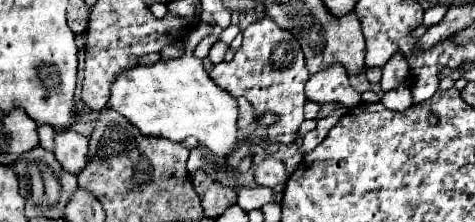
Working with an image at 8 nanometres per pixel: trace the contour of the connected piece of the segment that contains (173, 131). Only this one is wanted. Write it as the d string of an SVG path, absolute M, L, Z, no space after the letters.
M199 22L185 40L185 54L175 60L159 60L151 66L133 66L115 76L111 84L111 96L107 108L125 116L143 136L167 138L183 142L187 136L195 136L199 144L209 148L213 156L229 156L237 146L237 100L227 92L221 92L203 68L203 60L193 56L195 46L207 34L220 35L223 29Z

